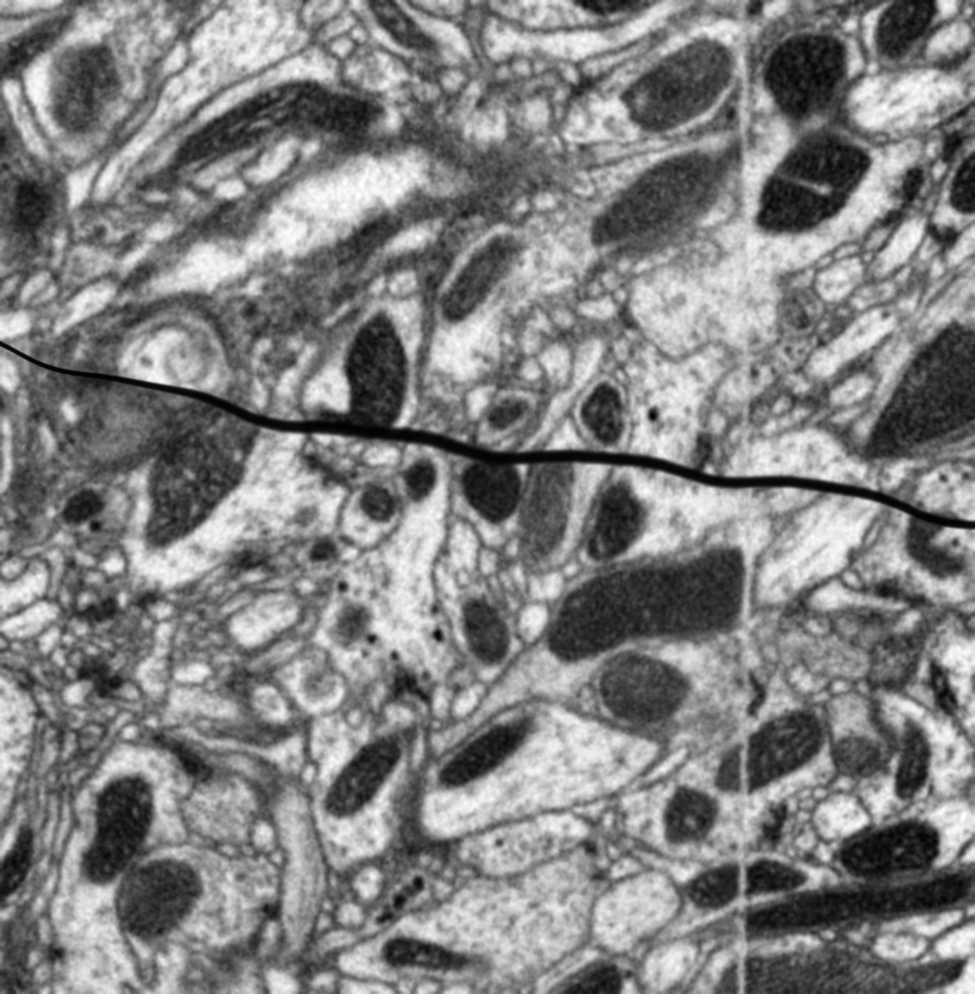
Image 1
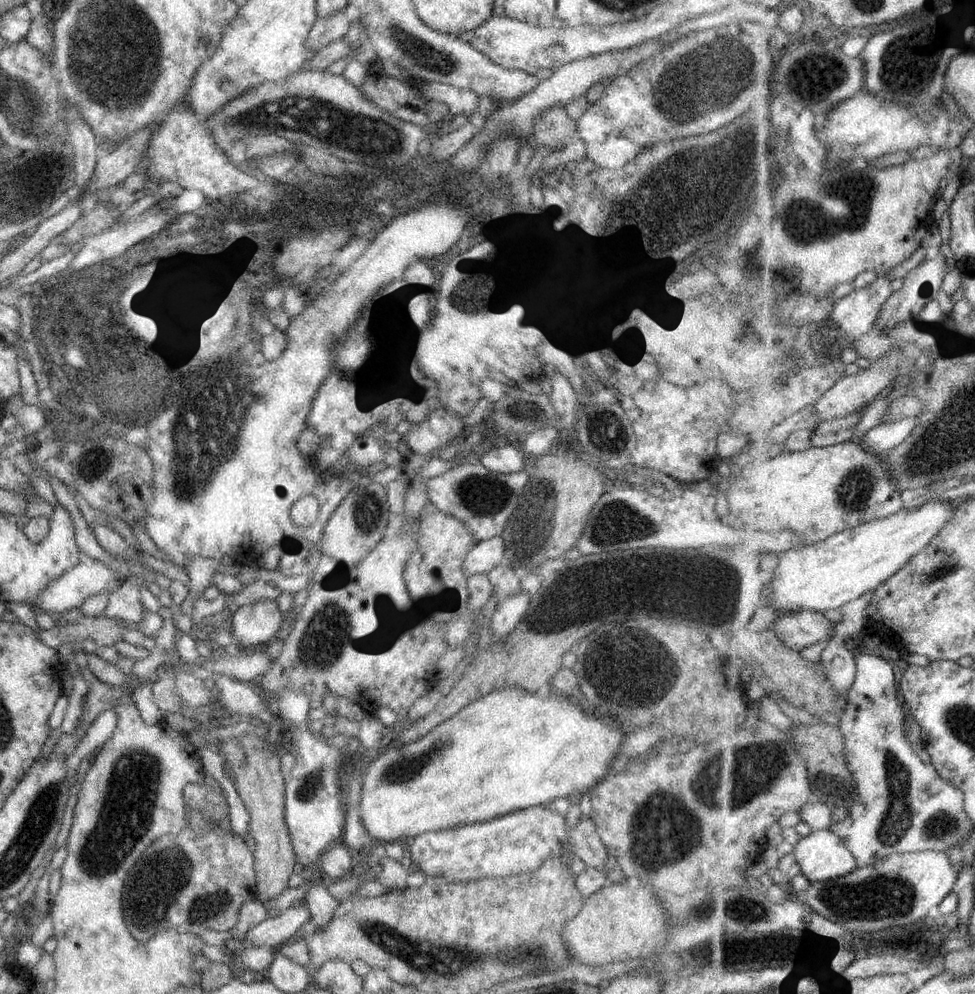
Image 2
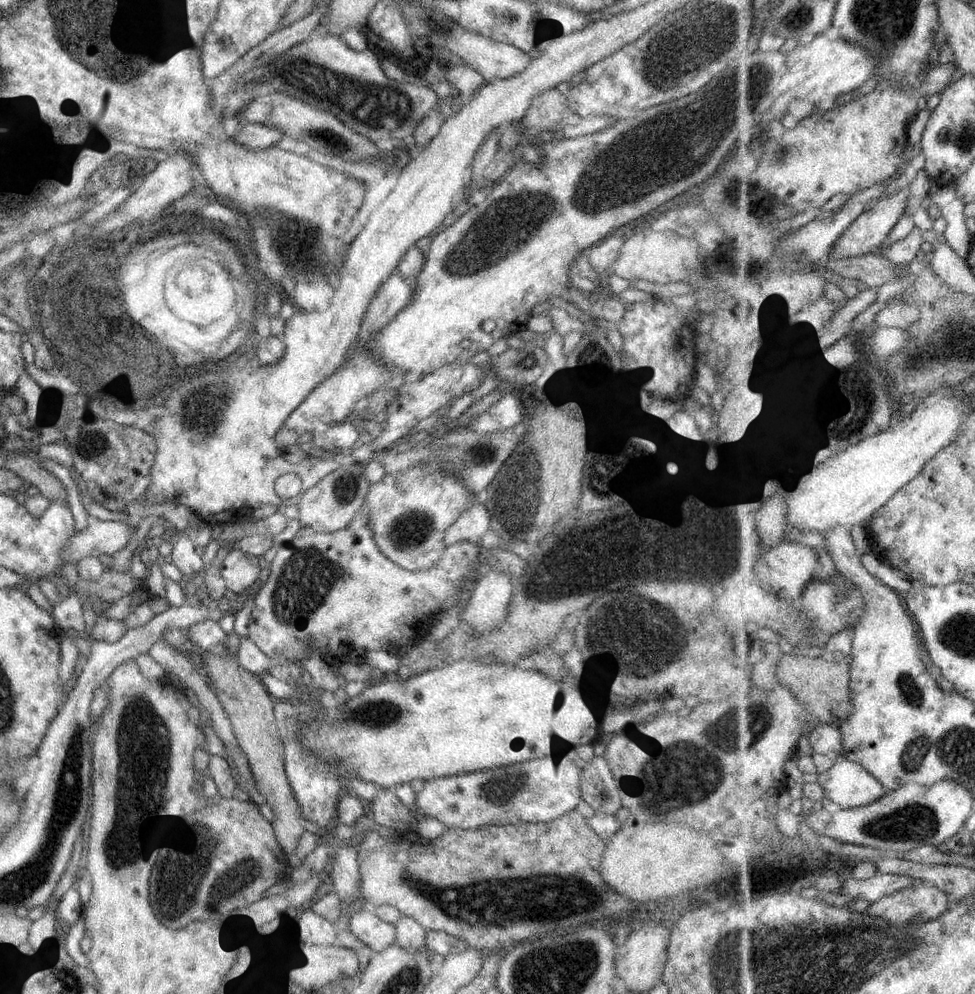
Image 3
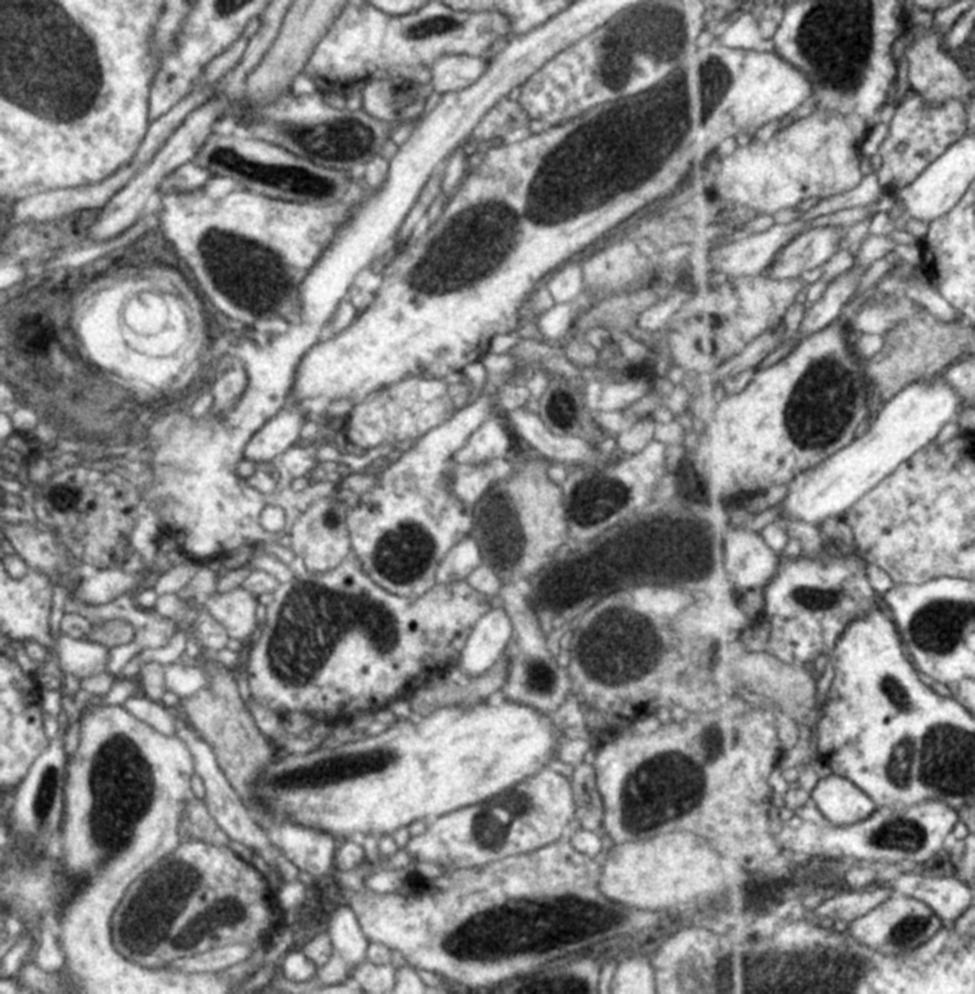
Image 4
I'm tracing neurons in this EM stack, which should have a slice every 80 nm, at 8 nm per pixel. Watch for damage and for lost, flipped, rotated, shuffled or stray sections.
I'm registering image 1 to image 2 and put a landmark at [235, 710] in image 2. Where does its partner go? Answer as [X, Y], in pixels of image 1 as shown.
[243, 712]

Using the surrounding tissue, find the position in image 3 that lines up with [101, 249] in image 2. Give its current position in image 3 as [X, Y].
[103, 228]

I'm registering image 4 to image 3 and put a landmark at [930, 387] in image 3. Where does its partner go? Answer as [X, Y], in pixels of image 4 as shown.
[896, 392]

